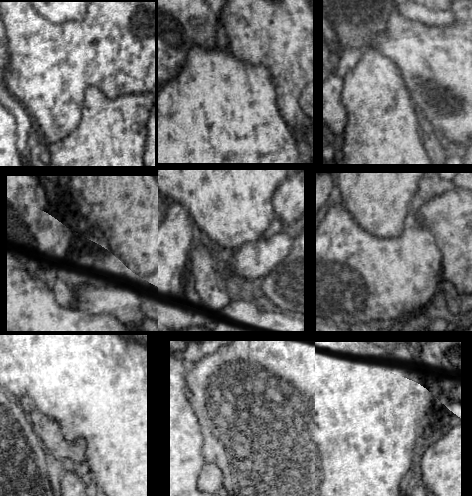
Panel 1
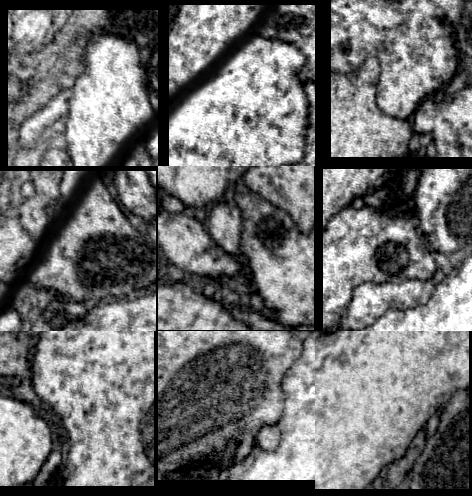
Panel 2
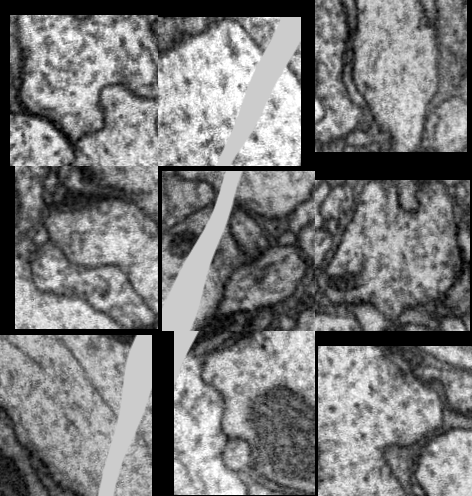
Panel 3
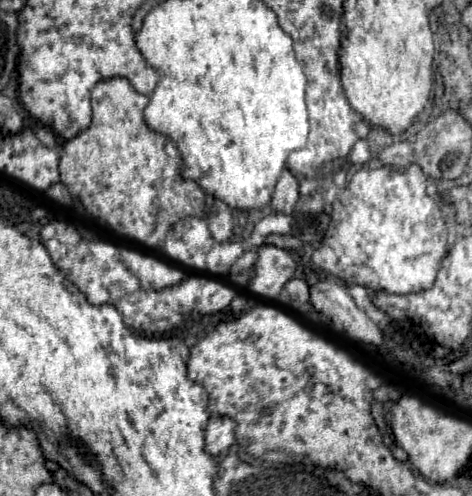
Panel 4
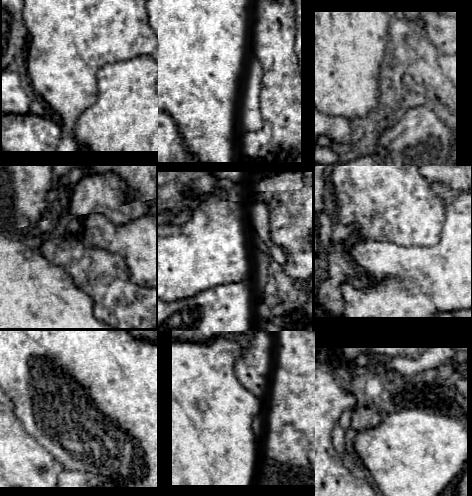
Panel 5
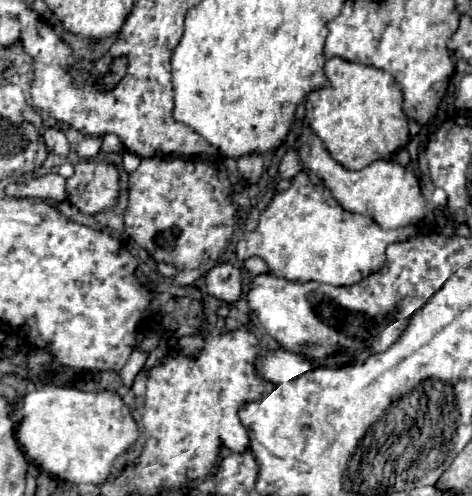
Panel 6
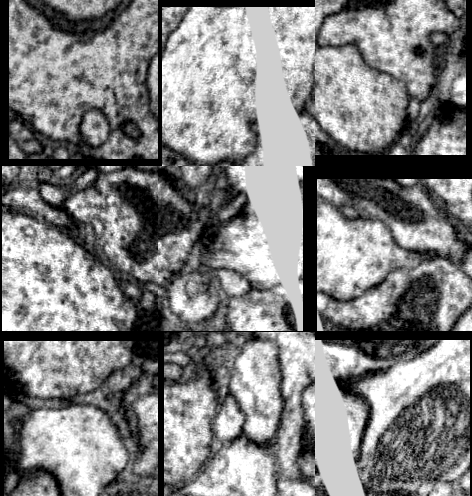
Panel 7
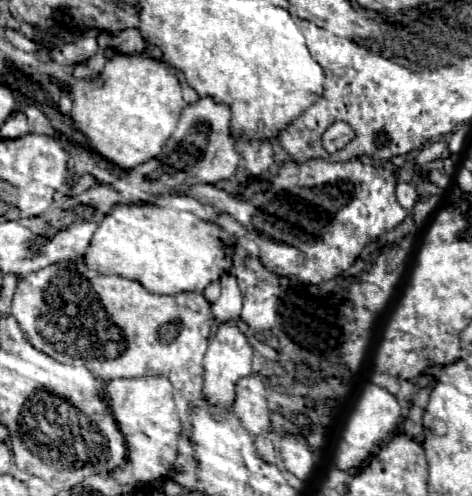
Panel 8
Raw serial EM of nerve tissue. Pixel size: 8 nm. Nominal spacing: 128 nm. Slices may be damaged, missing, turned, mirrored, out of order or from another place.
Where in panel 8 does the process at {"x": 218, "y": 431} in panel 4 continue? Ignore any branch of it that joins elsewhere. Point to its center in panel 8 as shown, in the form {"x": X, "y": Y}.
{"x": 251, "y": 411}

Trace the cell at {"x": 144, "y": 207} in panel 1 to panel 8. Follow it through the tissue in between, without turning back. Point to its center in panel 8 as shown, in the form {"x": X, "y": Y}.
{"x": 128, "y": 121}

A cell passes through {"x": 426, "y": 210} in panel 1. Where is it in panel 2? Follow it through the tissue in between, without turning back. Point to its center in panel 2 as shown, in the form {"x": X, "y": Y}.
{"x": 7, "y": 246}

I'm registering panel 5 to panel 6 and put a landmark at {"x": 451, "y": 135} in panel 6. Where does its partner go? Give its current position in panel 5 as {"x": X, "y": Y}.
{"x": 34, "y": 130}

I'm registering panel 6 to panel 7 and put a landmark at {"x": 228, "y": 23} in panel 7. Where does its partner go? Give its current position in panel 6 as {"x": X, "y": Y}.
{"x": 245, "y": 7}

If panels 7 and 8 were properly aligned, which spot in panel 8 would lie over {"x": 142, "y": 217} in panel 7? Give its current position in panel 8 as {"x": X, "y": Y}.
{"x": 323, "y": 219}

